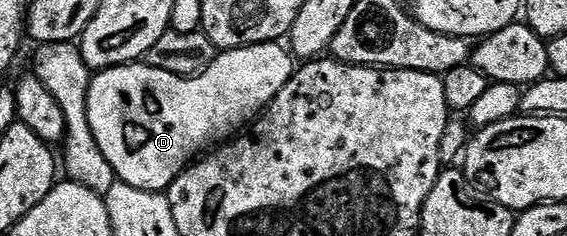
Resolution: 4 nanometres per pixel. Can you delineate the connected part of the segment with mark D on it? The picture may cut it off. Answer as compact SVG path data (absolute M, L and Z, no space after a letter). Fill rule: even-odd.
M279 43L250 45L244 49L228 49L220 52L218 56L216 56L213 64L210 65L204 73L197 73L194 77L178 77L176 73L161 71L157 67L146 63L115 65L112 69L104 69L96 72L94 76L92 76L89 95L87 96L87 118L89 119L89 127L93 131L93 139L97 139L97 147L101 147L101 155L105 155L105 159L109 159L109 163L113 167L113 171L118 180L129 183L133 187L141 187L145 191L162 193L170 189L172 183L179 177L179 174L208 148L208 146L206 147L207 141L211 144L211 147L218 146L220 143L226 142L232 135L238 134L240 130L242 130L239 129L242 125L244 125L244 127L250 126L252 122L262 114L263 110L271 104L275 96L279 94L281 87L285 87L285 83L289 83L289 79L295 74L296 68L297 65L293 60L292 54Z

